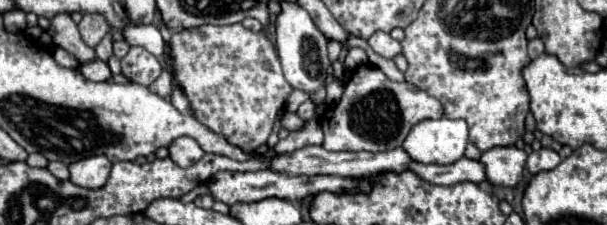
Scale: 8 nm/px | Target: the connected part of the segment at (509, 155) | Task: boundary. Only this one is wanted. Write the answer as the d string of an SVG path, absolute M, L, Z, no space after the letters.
M516 145L508 147L496 147L482 153L480 161L486 165L486 175L492 185L500 187L514 187L524 171L528 153L524 149L518 149Z

